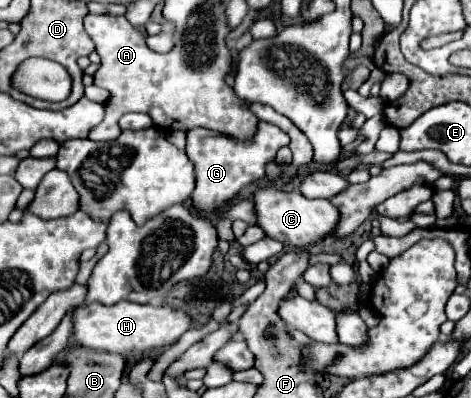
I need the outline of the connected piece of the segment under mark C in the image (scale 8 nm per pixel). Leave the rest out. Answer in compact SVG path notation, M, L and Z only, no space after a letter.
M262 187L254 193L252 201L256 203L258 225L266 231L270 239L276 239L290 247L308 247L330 237L338 225L338 209L332 207L330 199L306 199L302 193L292 191L284 193L278 187Z

